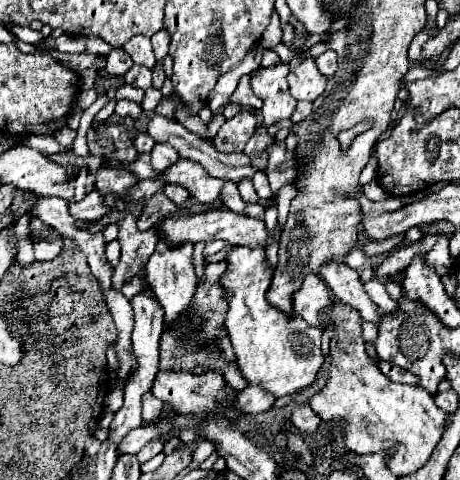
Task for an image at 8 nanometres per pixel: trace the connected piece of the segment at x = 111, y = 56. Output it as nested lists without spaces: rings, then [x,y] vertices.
[[[122,47],[112,49],[108,53],[108,57],[106,57],[106,69],[108,69],[108,73],[122,77],[122,75],[126,75],[126,71],[130,67],[132,67],[132,57]]]

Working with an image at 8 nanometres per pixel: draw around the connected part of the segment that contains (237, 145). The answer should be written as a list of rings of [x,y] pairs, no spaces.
[[[240,111],[236,117],[228,119],[218,135],[214,137],[214,147],[222,153],[242,153],[256,129],[256,117],[250,111]]]

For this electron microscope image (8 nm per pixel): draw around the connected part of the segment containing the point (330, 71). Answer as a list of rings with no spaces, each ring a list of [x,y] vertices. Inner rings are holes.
[[[330,49],[324,51],[324,53],[316,59],[316,65],[318,65],[320,73],[322,73],[324,77],[328,77],[328,79],[336,73],[336,61],[332,61],[332,51],[330,51]]]

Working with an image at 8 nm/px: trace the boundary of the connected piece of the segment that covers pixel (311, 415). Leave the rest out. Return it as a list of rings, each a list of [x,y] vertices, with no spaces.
[[[302,403],[298,407],[292,409],[292,423],[294,427],[300,431],[300,433],[308,433],[308,435],[314,435],[318,425],[320,425],[320,417],[310,409],[308,403]]]

